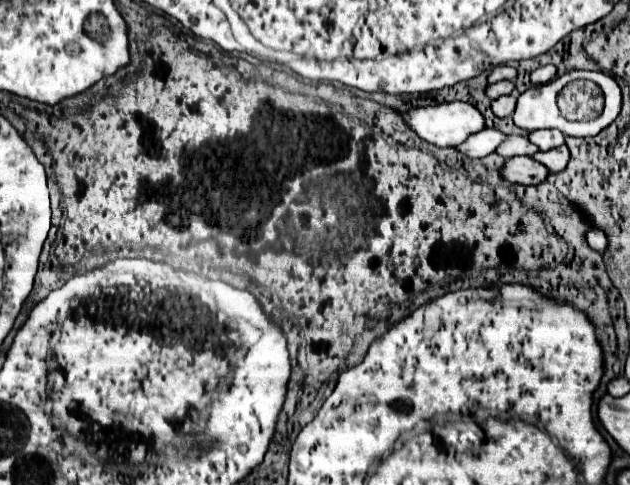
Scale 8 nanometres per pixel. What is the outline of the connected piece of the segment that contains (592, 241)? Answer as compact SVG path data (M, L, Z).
M590 229L590 231L586 233L586 239L588 239L588 245L590 245L594 251L598 251L598 253L604 253L604 249L608 247L608 237L606 237L604 231L600 231L600 229Z

